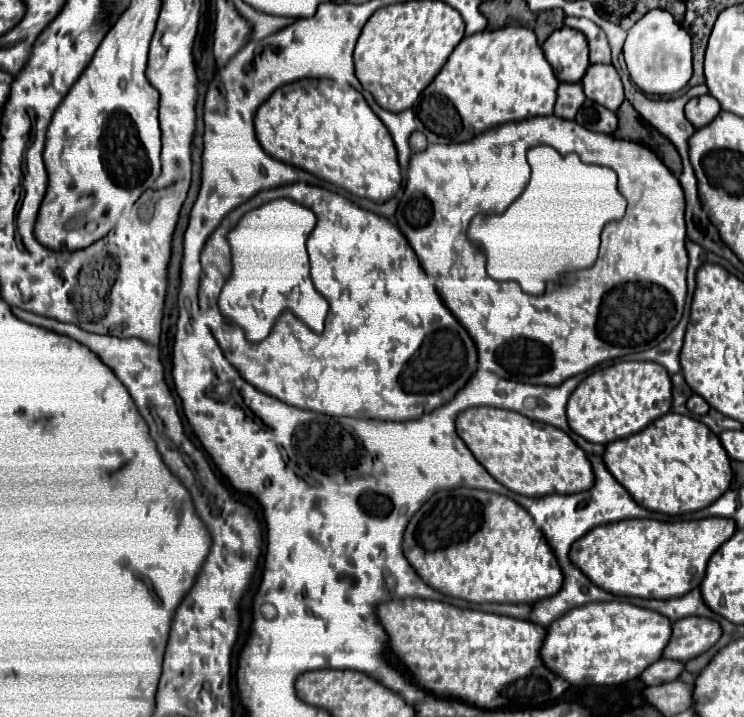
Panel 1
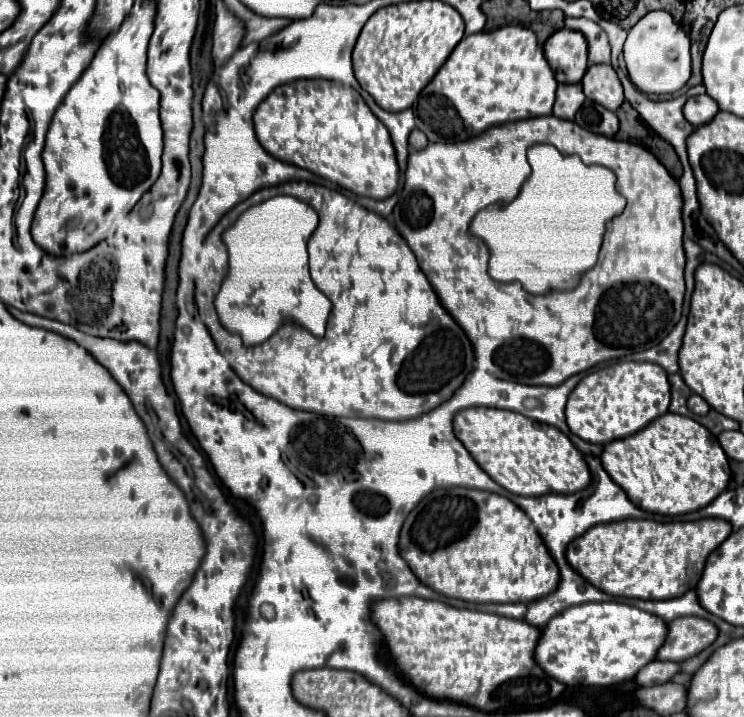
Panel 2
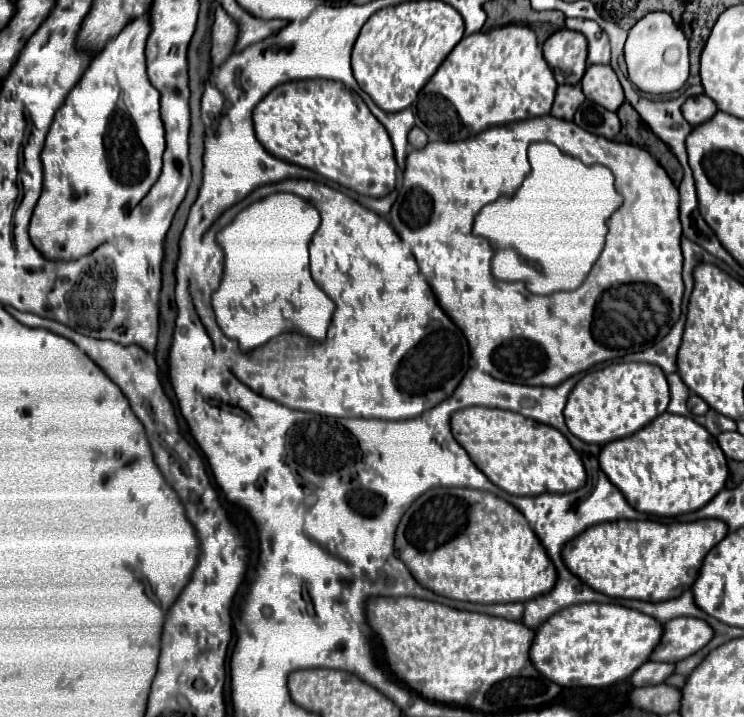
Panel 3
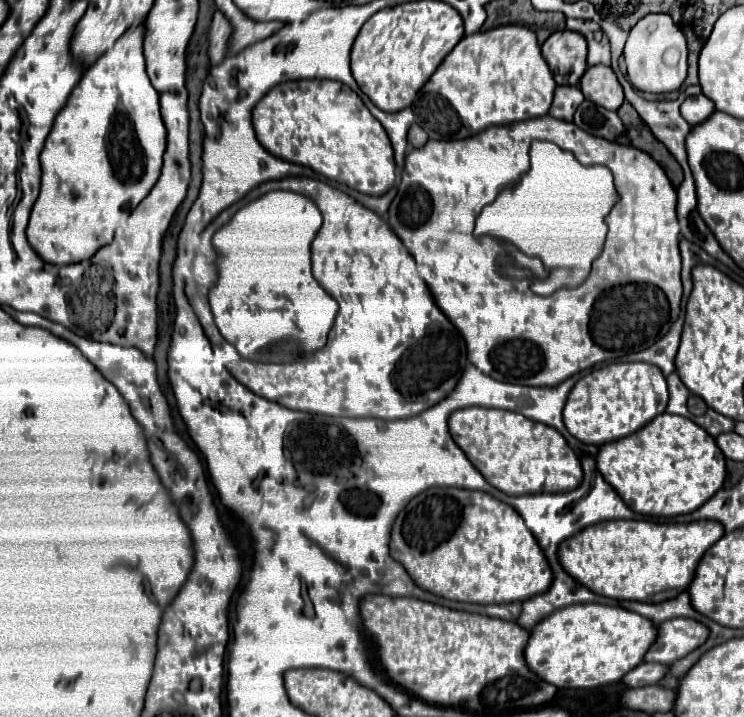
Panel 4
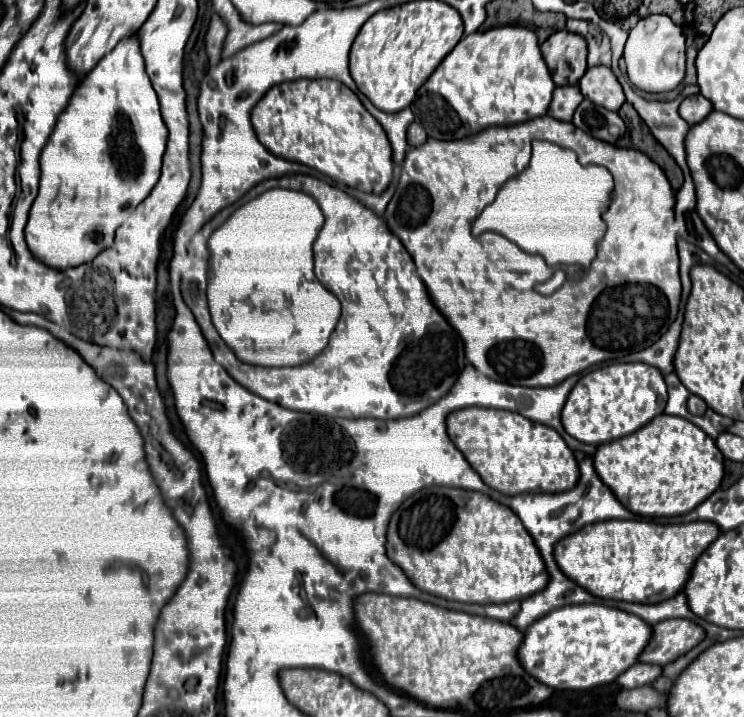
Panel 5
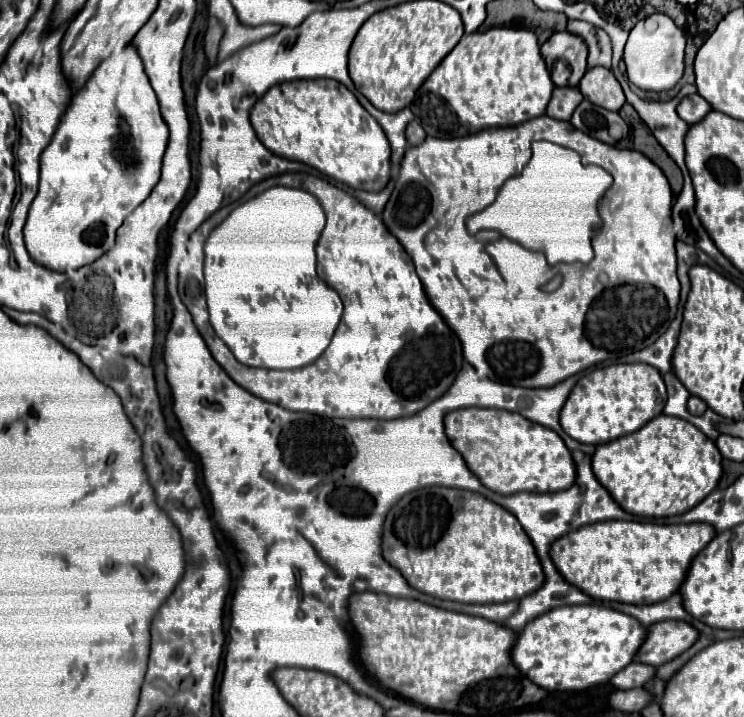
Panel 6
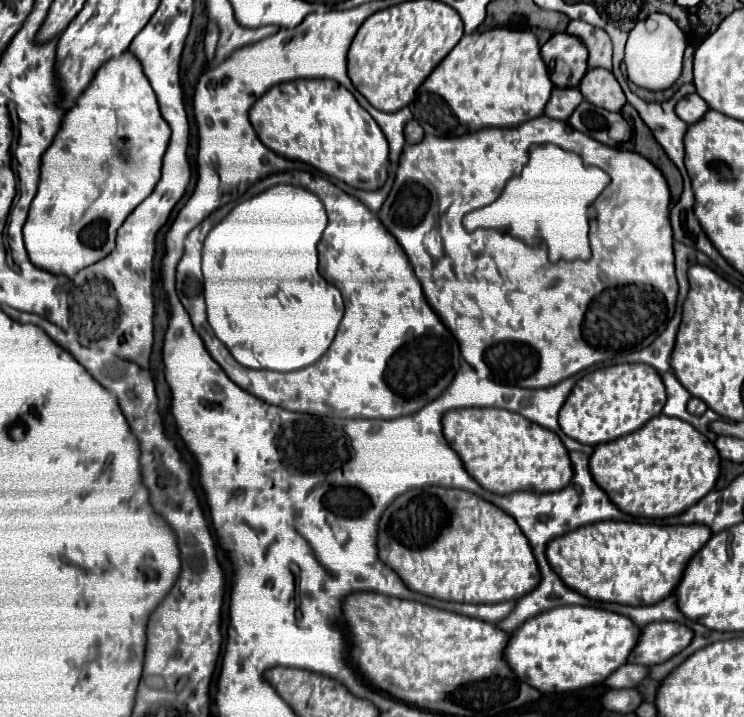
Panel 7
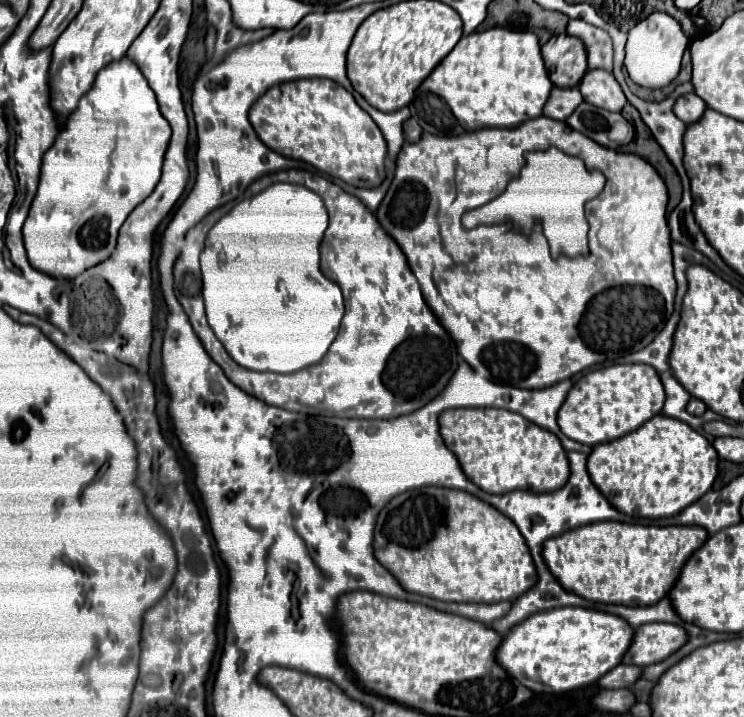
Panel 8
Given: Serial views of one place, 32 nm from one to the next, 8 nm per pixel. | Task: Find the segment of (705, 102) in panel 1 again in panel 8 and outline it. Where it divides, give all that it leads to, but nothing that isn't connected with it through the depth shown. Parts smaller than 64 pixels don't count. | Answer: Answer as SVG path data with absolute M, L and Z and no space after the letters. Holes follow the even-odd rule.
M682 94L674 104L674 114L686 124L700 120L704 110L706 110L706 104L696 94Z

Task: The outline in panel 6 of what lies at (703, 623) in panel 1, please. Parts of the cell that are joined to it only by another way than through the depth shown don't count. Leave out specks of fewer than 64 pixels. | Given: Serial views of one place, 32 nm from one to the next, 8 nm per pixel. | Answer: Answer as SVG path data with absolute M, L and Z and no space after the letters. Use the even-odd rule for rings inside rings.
M664 620L650 624L646 628L646 638L638 648L634 660L650 666L660 666L684 650L688 650L698 638L698 632L686 624L676 620Z

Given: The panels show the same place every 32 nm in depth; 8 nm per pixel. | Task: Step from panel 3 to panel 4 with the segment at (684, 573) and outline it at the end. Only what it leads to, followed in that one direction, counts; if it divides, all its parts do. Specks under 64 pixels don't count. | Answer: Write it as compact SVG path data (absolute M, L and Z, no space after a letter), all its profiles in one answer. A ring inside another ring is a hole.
M612 520L586 526L558 548L562 568L588 590L614 600L660 602L688 588L696 560L724 534L712 520L656 524L650 520Z

